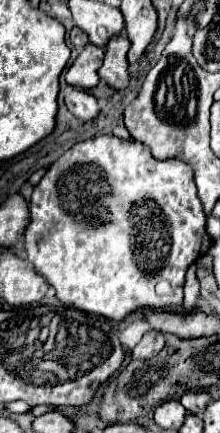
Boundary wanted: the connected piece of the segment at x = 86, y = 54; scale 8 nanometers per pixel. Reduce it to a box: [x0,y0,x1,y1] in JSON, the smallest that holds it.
[65,44,103,90]

